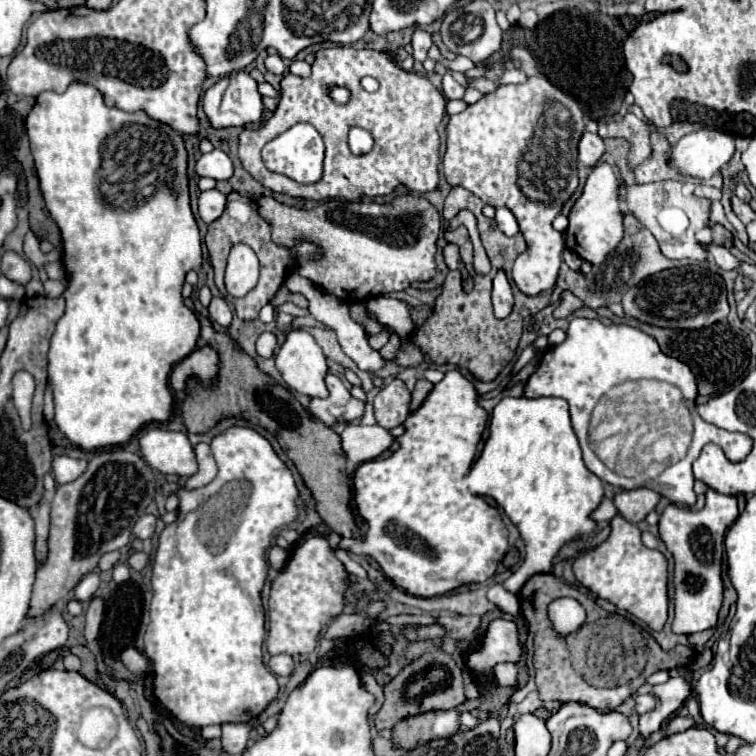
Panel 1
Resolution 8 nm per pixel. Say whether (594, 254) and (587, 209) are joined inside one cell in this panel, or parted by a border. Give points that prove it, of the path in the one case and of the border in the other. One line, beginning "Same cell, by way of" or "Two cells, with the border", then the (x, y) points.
Same cell, by way of (592, 231)

